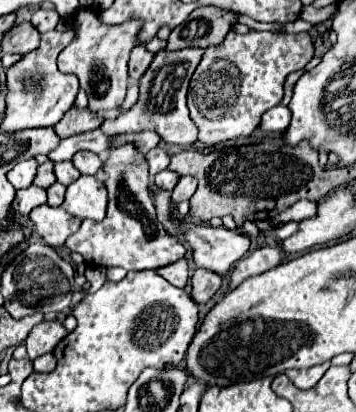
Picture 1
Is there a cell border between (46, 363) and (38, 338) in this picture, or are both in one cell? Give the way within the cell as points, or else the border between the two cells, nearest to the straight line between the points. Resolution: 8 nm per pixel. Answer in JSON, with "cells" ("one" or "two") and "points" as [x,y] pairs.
{"cells":"two","points":[[32,361],[36,360],[37,358],[40,358],[41,356],[44,356],[45,354],[53,353]]}

